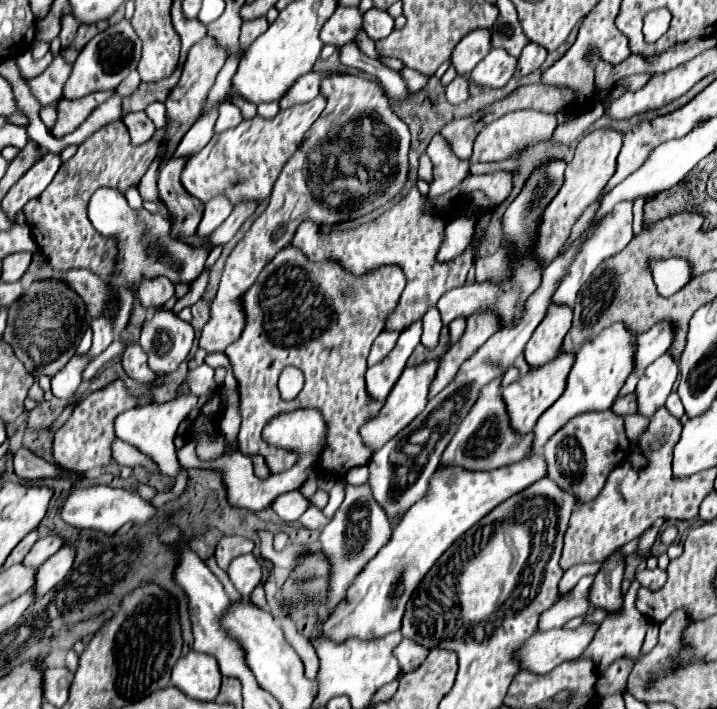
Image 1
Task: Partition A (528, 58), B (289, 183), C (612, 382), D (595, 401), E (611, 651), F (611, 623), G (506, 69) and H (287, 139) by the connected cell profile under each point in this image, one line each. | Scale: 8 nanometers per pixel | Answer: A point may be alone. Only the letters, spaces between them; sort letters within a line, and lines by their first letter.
A
B
C D
E F
G
H

